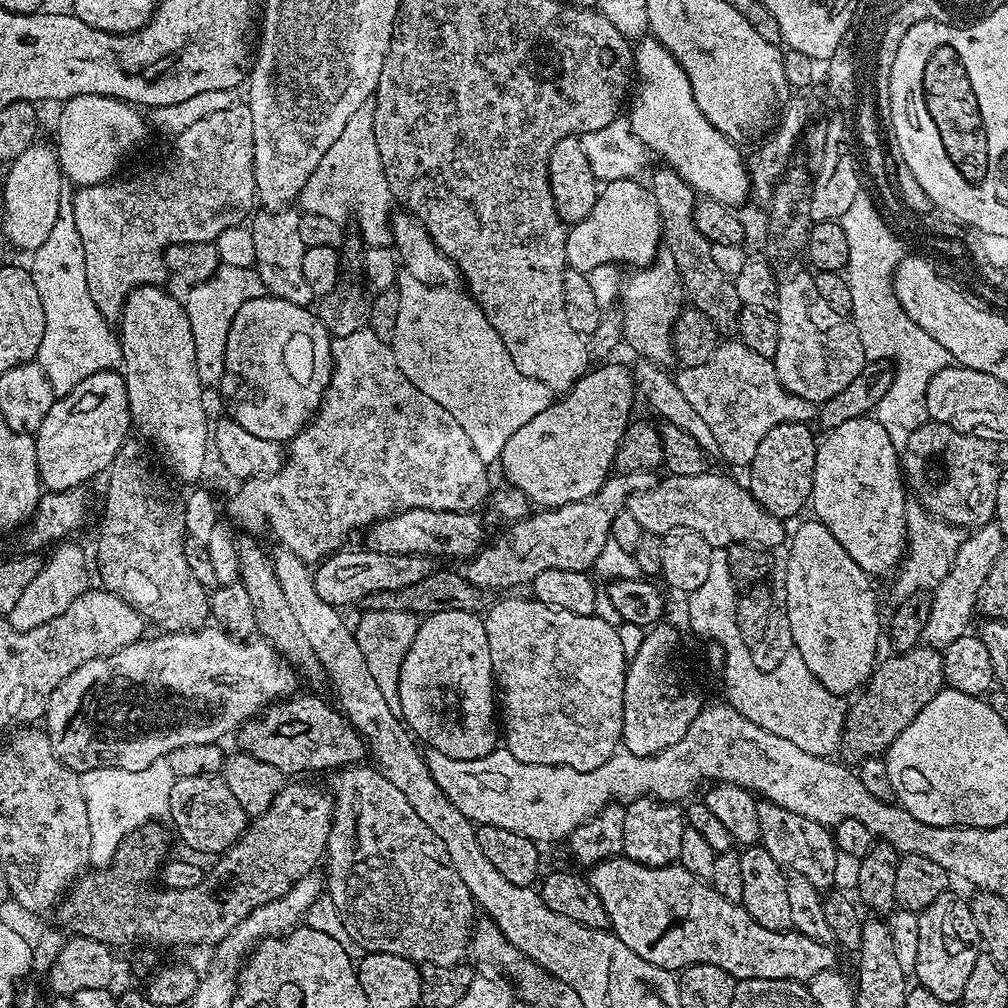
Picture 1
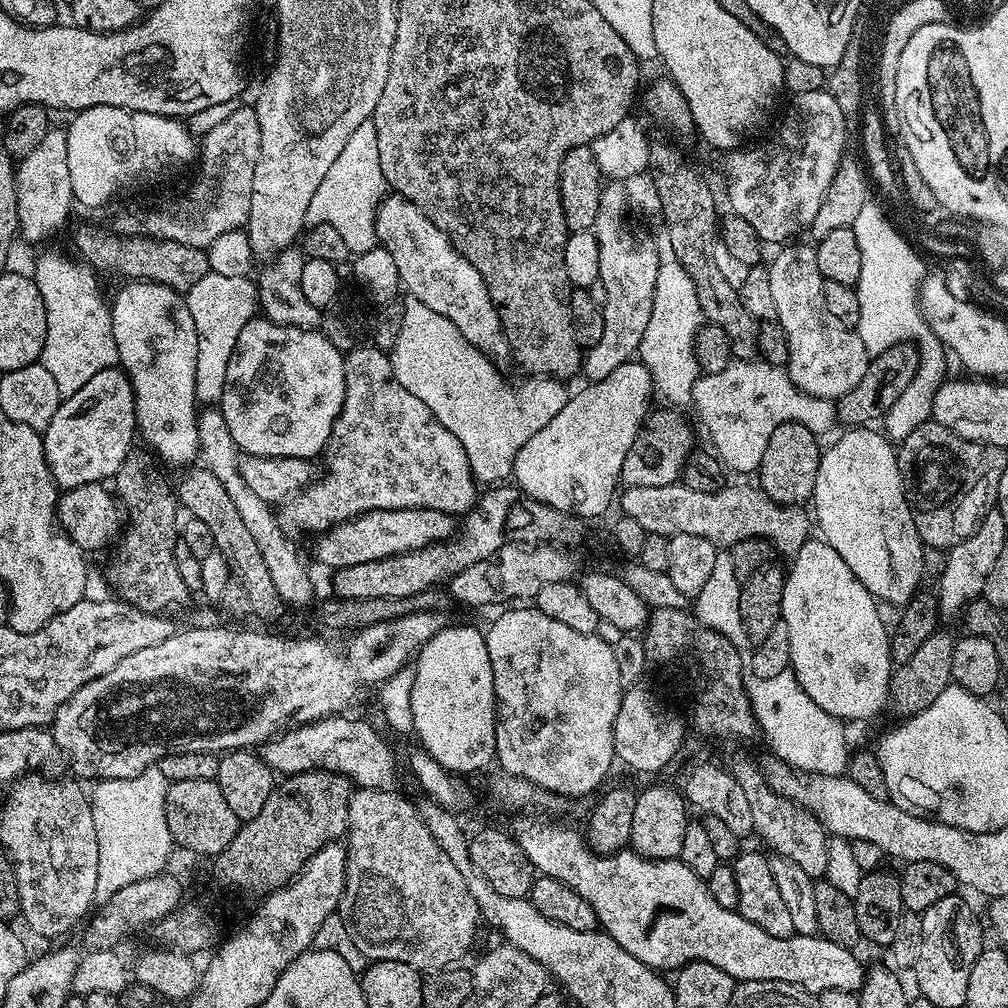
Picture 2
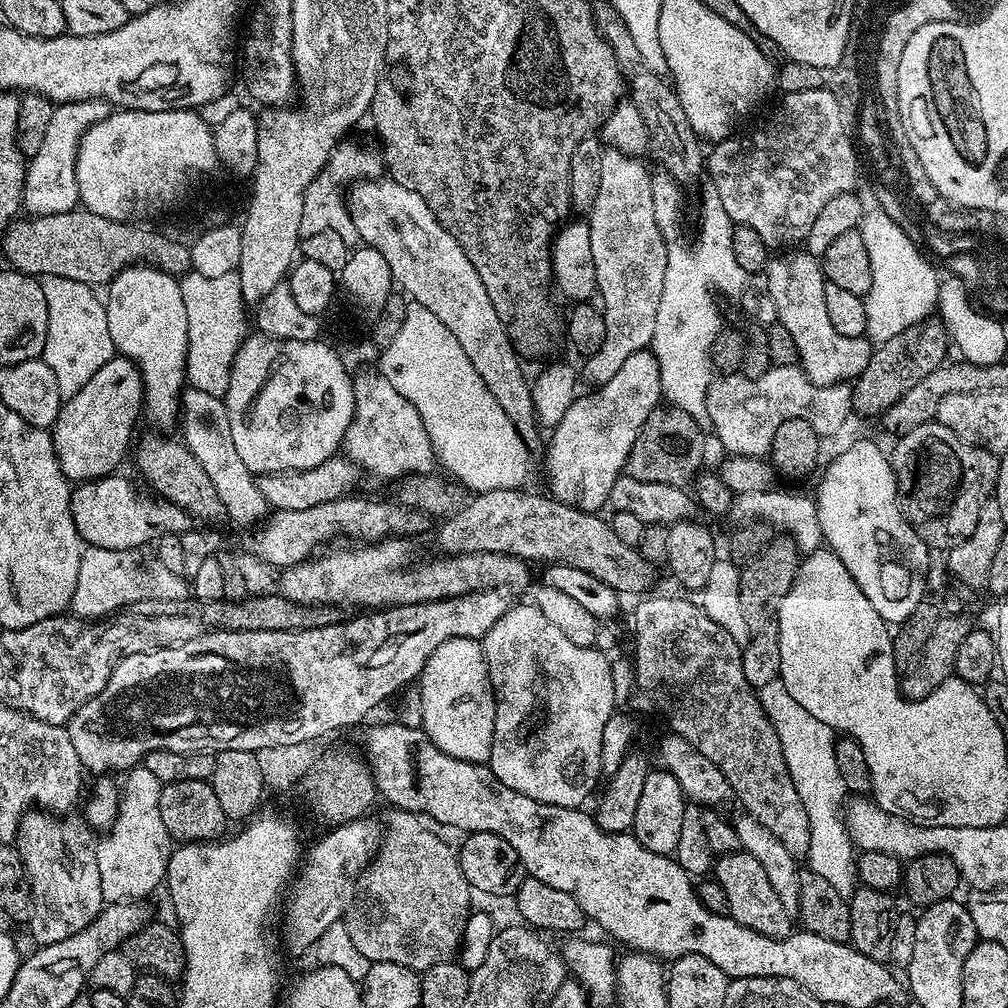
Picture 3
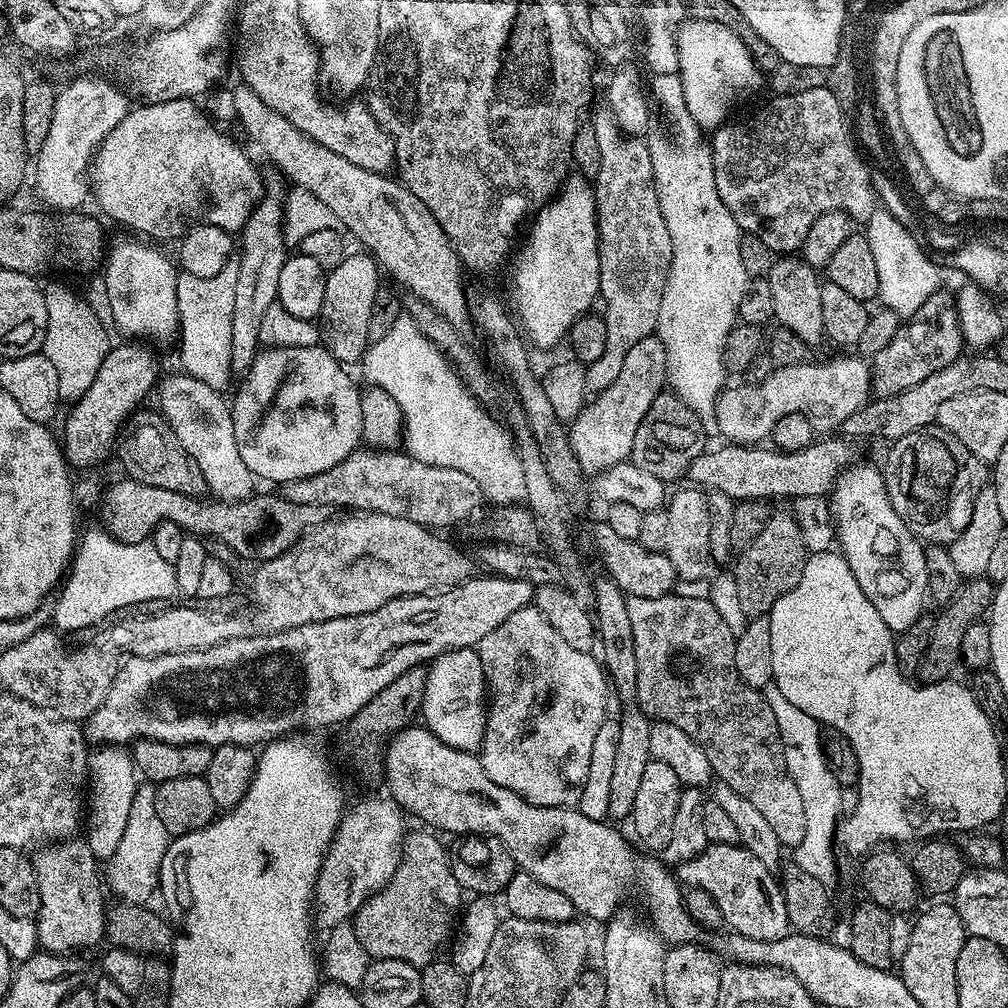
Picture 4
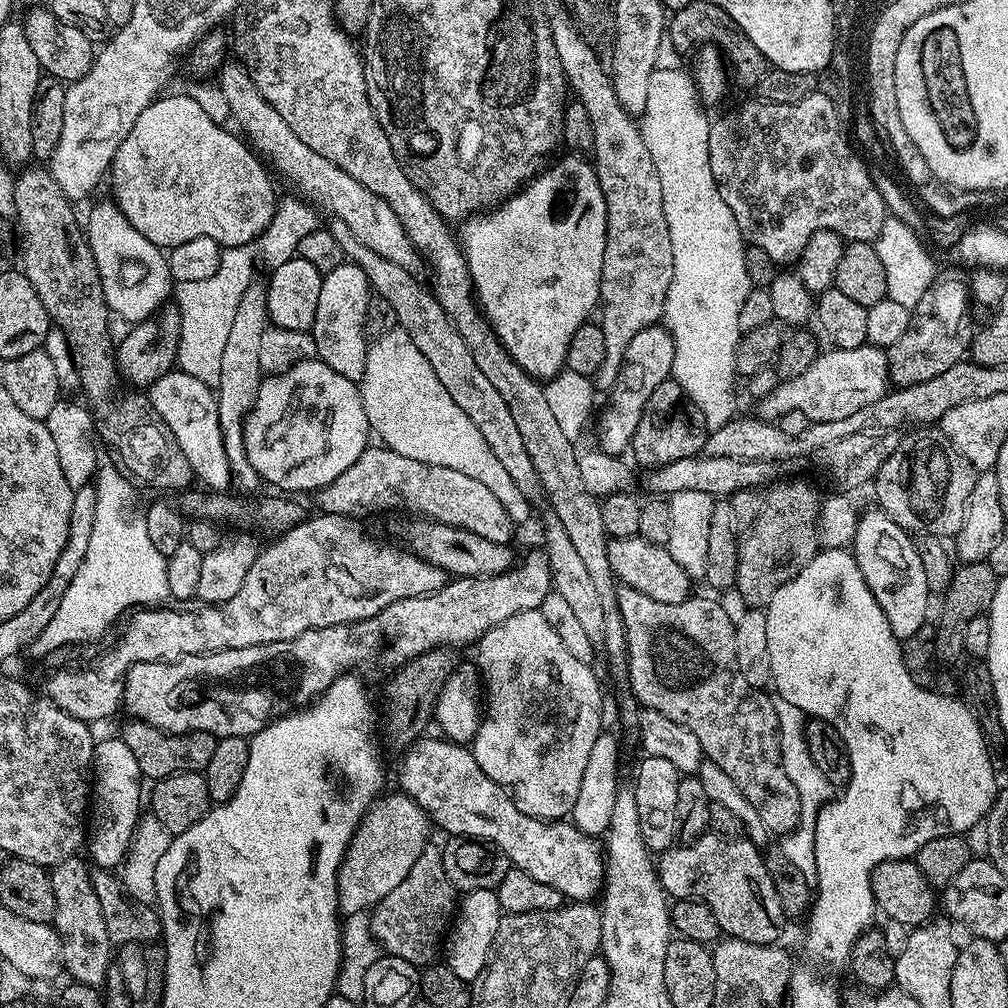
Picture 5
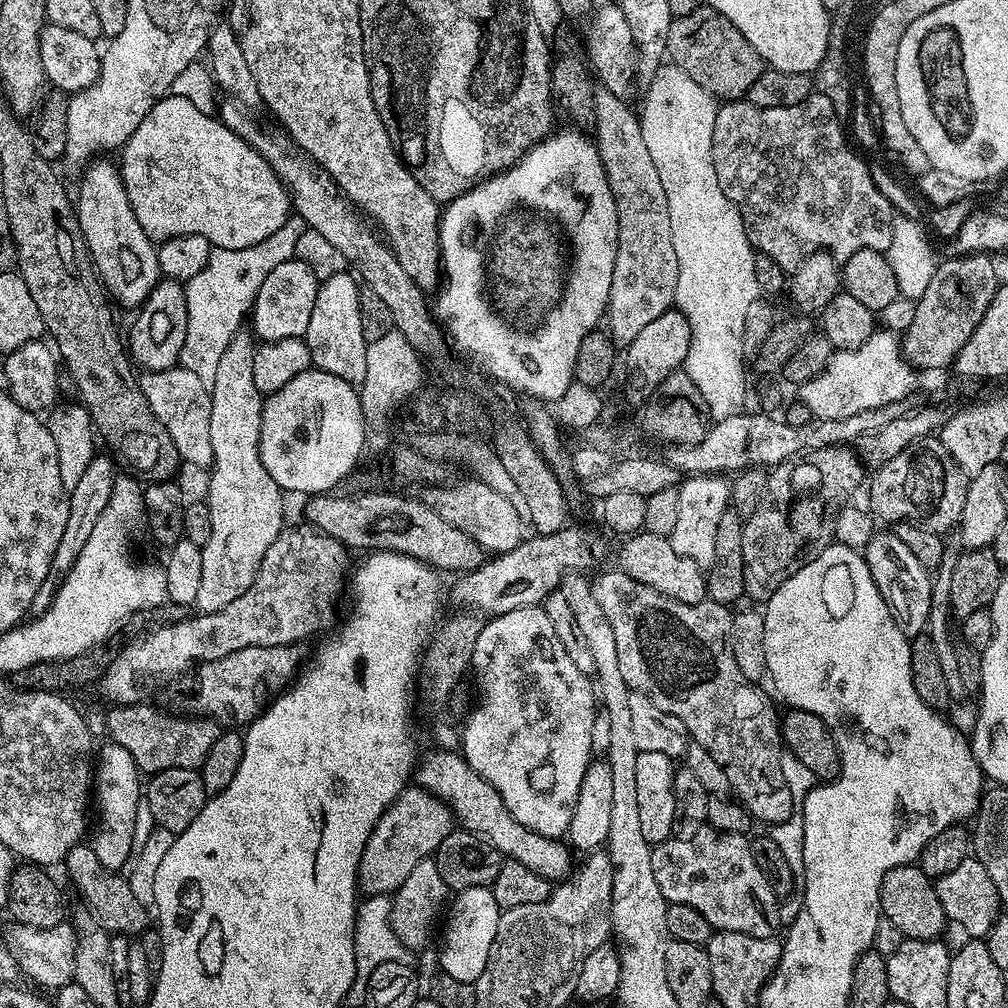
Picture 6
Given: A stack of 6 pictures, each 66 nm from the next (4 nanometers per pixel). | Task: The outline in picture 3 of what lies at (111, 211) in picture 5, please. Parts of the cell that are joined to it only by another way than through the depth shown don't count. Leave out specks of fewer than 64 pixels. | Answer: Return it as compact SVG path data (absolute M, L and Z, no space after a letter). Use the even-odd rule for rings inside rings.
M133 264L131 268L123 268L106 285L106 292L104 309L110 338L114 338L117 353L134 360L140 368L146 393L146 416L152 419L156 427L153 429L175 429L182 411L180 398L186 384L184 366L188 358L188 331L179 279L146 264ZM132 316L137 316L133 324Z

